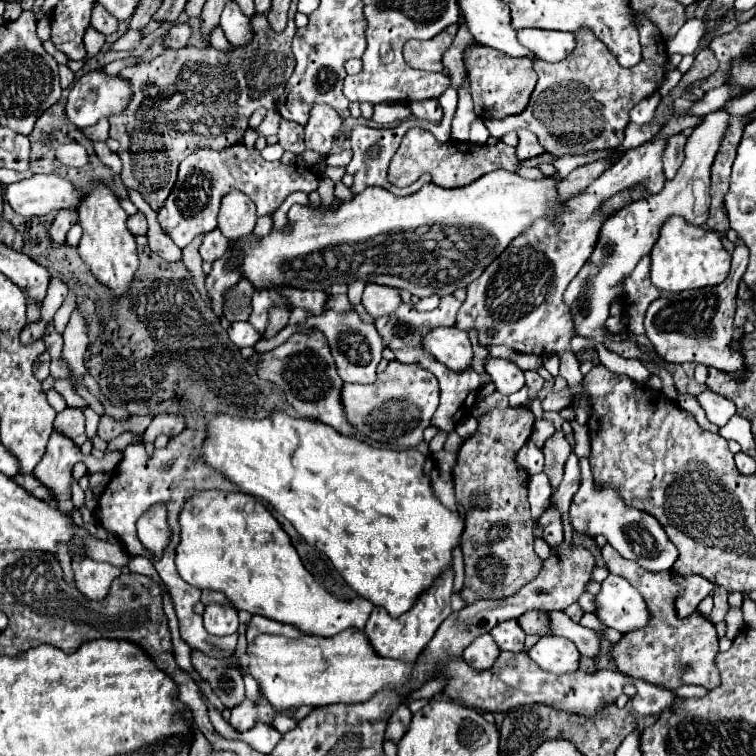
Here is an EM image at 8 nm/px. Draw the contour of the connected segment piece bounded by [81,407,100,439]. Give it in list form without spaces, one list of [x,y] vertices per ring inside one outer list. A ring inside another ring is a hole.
[[[89,407],[81,410],[86,418],[85,420],[86,434],[90,439],[96,435],[100,416]]]

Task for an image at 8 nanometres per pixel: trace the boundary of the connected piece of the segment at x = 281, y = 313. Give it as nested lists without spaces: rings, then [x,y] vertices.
[[[273,309],[273,313],[271,313],[271,323],[269,323],[269,327],[267,327],[267,331],[265,331],[265,339],[269,339],[269,337],[273,337],[275,333],[279,333],[283,327],[285,327],[285,323],[287,323],[287,319],[289,319],[289,311],[285,311],[285,309]]]

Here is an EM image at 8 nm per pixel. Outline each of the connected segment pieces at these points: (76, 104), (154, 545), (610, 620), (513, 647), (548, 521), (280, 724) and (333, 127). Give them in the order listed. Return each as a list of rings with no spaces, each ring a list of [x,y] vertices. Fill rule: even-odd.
[[[101,67],[99,69],[93,69],[93,71],[87,71],[83,73],[73,85],[71,85],[71,91],[69,91],[69,99],[67,99],[67,105],[65,105],[65,111],[63,111],[63,117],[67,123],[71,123],[73,127],[77,129],[85,129],[89,125],[95,125],[99,119],[107,117],[115,117],[115,115],[121,115],[129,101],[133,97],[133,85],[129,79],[121,77],[121,75],[107,75]]]
[[[154,505],[139,518],[137,534],[145,549],[155,553],[155,557],[161,557],[165,543],[169,543],[169,525],[163,505]]]
[[[609,575],[601,583],[601,591],[595,597],[595,615],[607,627],[619,633],[641,629],[647,623],[647,607],[643,597],[629,581],[617,575]]]
[[[517,619],[501,621],[497,627],[491,629],[491,635],[499,649],[503,651],[523,651],[525,647],[525,631],[519,627]]]
[[[545,511],[539,517],[539,525],[543,529],[543,541],[549,547],[557,547],[563,543],[563,525],[561,515],[557,515],[557,511]]]
[[[277,717],[275,721],[273,721],[273,727],[277,729],[277,731],[281,731],[281,733],[287,733],[287,731],[291,731],[291,729],[295,729],[297,727],[297,719],[293,719],[293,717]]]
[[[315,105],[305,125],[305,147],[327,157],[333,147],[333,139],[341,129],[341,117],[329,105]]]

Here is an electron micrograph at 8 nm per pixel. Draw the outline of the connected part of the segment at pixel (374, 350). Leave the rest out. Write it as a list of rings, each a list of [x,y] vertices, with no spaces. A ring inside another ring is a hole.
[[[327,311],[321,317],[309,317],[309,325],[317,327],[325,333],[333,359],[335,359],[335,365],[337,365],[337,371],[345,383],[373,383],[375,381],[377,365],[379,365],[381,353],[385,349],[383,339],[381,339],[379,331],[375,329],[375,325],[363,323],[355,311],[347,313],[347,315]]]

